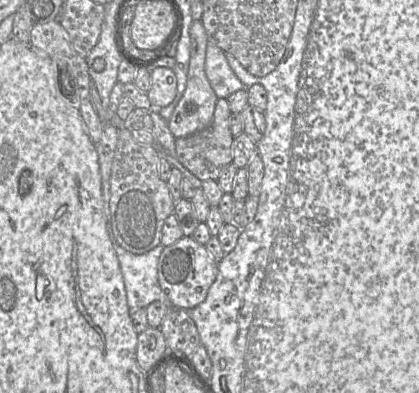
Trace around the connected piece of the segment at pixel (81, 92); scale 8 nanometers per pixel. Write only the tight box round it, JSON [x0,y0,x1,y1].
[30,20,104,144]

